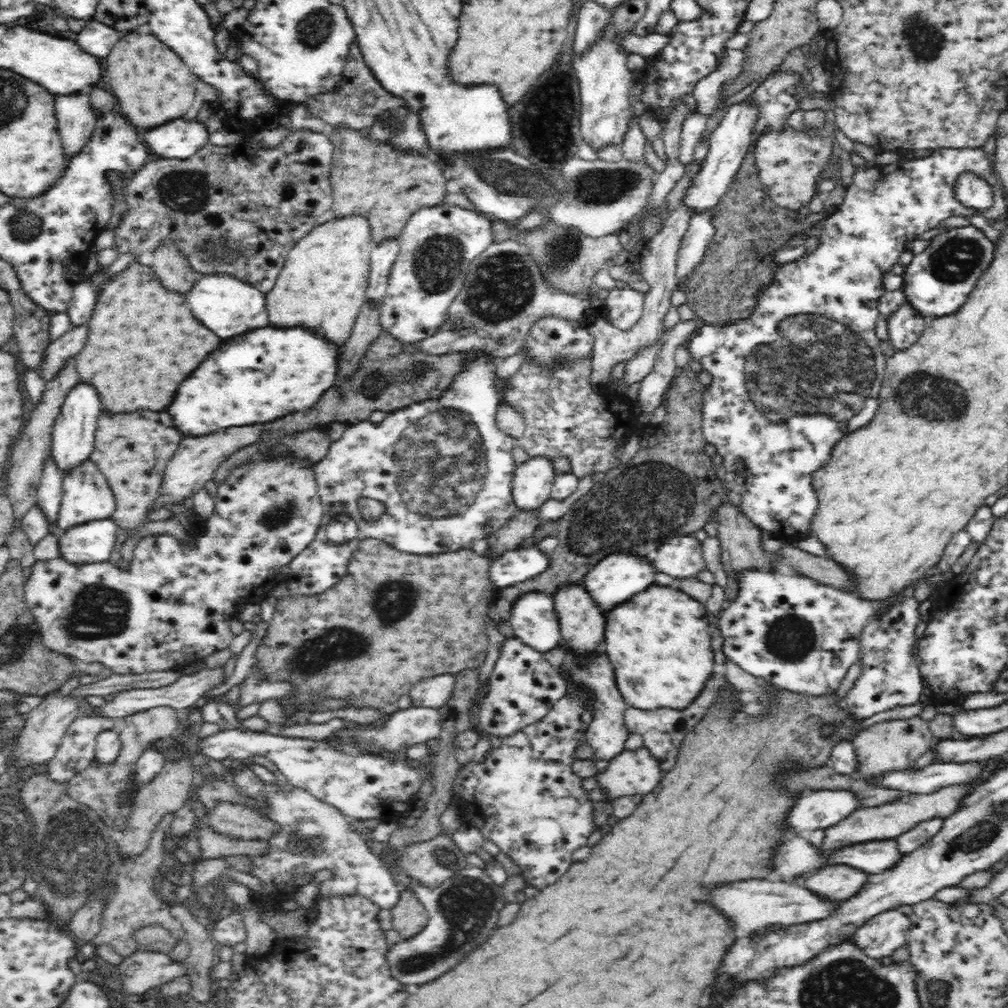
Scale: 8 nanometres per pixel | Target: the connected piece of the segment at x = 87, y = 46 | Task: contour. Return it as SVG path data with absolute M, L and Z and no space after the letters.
M88 20L86 24L76 32L73 41L84 51L98 58L107 56L112 50L112 44L120 38L120 33L96 20Z

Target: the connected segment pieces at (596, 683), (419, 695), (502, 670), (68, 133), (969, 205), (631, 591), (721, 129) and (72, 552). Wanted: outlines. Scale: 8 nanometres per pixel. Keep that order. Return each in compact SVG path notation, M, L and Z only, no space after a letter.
M600 656L600 658L596 658L594 662L588 664L588 668L574 670L574 676L580 682L592 684L590 689L593 691L592 695L594 695L593 703L591 704L591 708L595 708L594 718L588 724L586 742L594 749L594 758L596 760L605 760L610 763L627 748L626 740L628 740L631 733L625 719L625 710L629 706L624 700L624 696L622 696L620 686L618 686L616 670L614 670L610 658Z
M440 673L438 676L420 680L410 692L412 705L434 708L444 706L448 696L452 694L452 684L454 684L454 677L450 673Z
M516 638L504 642L500 657L490 673L490 691L482 700L476 729L485 730L491 737L505 737L548 714L556 701L566 693L568 684L560 668L552 666L544 654Z
M86 94L56 95L56 118L62 138L62 156L68 168L69 163L82 155L91 142L97 119L88 108Z
M964 170L954 178L952 192L964 209L986 211L995 204L992 185L972 170Z
M614 554L604 558L602 562L598 562L590 568L590 572L584 576L582 586L586 588L586 592L590 594L590 598L596 602L596 608L608 612L614 610L616 606L628 602L632 596L644 592L646 588L650 588L654 584L654 568L650 562L636 558L636 556L626 556L626 554Z
M745 102L734 104L722 116L714 132L710 134L708 140L708 152L704 160L697 166L698 170L691 178L690 186L686 188L682 196L682 207L692 215L704 215L710 213L722 200L724 194L730 190L730 186L735 182L735 176L738 174L742 161L748 148L750 147L750 138L752 138L752 121L755 116L755 110L751 110Z
M105 518L63 530L57 540L60 557L78 565L104 562L112 552L117 528L111 518Z

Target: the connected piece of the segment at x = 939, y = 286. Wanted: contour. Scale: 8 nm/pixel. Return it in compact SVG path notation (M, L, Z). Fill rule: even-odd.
M973 225L950 228L934 237L927 248L915 254L910 264L899 271L909 307L928 321L955 313L992 260L993 246L984 232Z

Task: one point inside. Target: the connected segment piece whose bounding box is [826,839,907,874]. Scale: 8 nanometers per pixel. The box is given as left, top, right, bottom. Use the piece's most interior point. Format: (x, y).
(873, 856)

